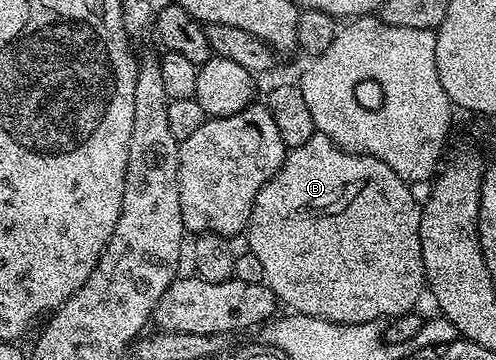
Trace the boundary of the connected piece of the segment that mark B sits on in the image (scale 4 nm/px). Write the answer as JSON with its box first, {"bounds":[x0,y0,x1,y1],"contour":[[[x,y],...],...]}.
{"bounds":[246,133,426,325],"contour":[[[316,133],[302,147],[288,149],[283,165],[279,171],[258,191],[258,199],[252,208],[252,218],[248,221],[246,238],[247,248],[262,262],[264,279],[269,289],[276,295],[277,302],[289,305],[289,310],[304,313],[308,317],[317,317],[323,321],[333,321],[339,325],[361,325],[367,321],[379,322],[380,317],[391,319],[400,317],[403,313],[413,312],[417,308],[416,300],[420,292],[425,292],[426,278],[424,275],[424,260],[420,250],[420,211],[418,197],[411,193],[409,182],[403,181],[386,163],[363,153],[350,153],[340,145],[336,145],[326,135]]]}

